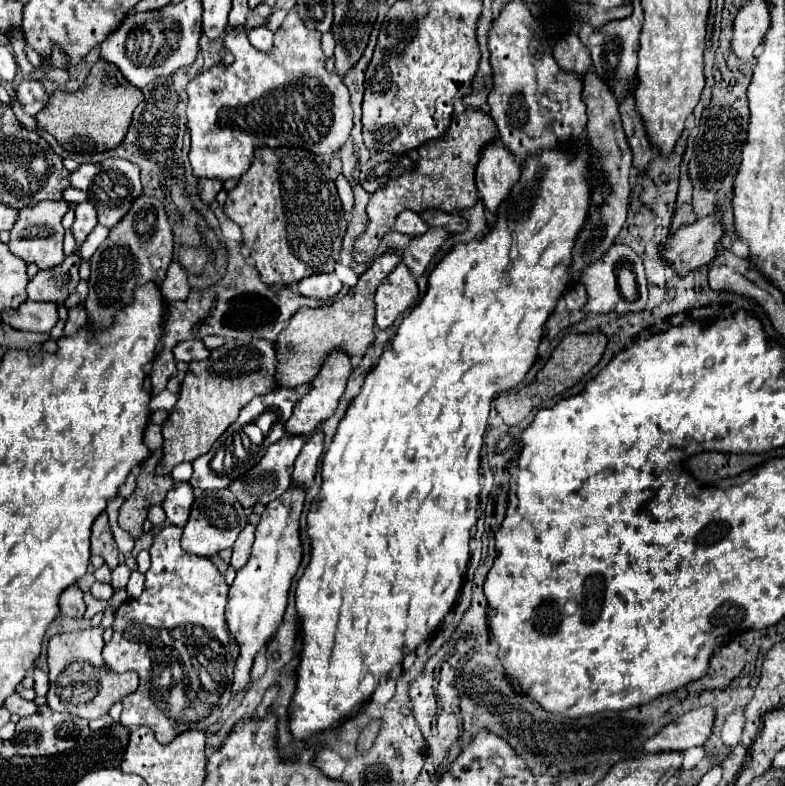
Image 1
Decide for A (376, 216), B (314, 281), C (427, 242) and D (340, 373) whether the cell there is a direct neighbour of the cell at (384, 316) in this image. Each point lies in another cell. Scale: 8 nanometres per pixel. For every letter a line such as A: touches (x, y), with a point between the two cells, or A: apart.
A: apart
B: apart
C: touches (409, 269)
D: apart

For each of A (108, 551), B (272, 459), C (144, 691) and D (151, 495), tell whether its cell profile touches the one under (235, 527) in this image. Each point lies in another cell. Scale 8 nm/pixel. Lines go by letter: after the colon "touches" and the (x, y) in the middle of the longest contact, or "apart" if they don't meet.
A: apart
B: touches (236, 497)
C: touches (186, 550)
D: apart

